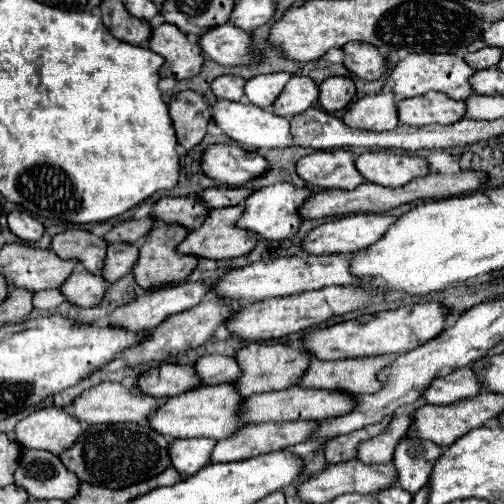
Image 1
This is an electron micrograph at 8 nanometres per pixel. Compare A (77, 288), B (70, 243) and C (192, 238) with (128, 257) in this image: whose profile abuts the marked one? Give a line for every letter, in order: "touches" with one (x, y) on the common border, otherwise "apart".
A: touches (104, 279)
B: touches (103, 259)
C: apart

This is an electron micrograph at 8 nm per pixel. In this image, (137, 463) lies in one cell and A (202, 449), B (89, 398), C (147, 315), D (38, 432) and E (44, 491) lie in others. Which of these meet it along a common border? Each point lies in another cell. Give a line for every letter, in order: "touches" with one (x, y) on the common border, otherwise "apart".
A: touches (169, 454)
B: touches (116, 423)
C: apart
D: touches (74, 442)
E: touches (69, 469)

